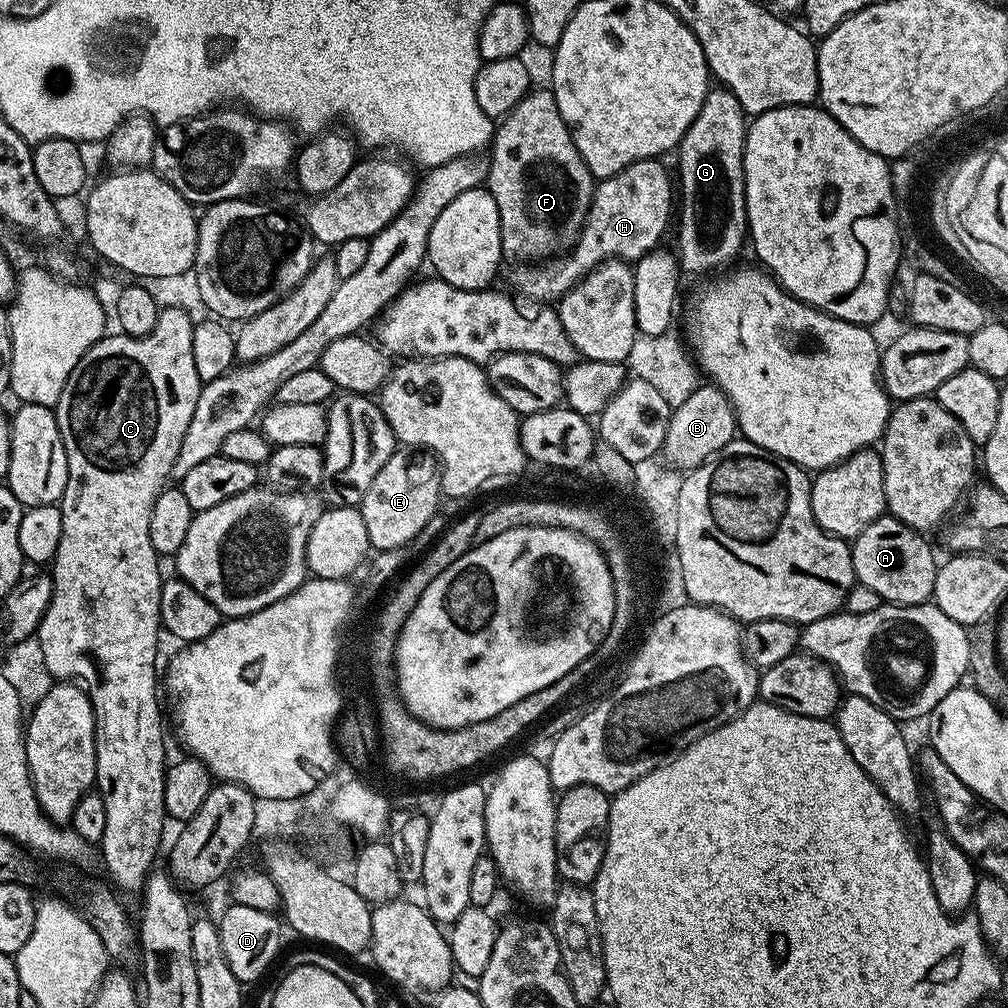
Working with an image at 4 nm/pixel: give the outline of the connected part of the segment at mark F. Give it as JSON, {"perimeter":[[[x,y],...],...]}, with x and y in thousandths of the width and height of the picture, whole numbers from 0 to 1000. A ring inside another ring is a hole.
{"perimeter":[[[543,86],[525,90],[510,105],[510,109],[504,112],[495,120],[491,128],[486,144],[486,158],[484,159],[484,177],[482,186],[487,190],[490,200],[494,200],[494,216],[496,217],[496,231],[498,232],[498,248],[503,257],[512,258],[511,260],[540,260],[545,256],[555,255],[563,251],[567,243],[571,241],[571,236],[575,232],[576,226],[579,225],[579,217],[583,214],[583,208],[587,203],[587,191],[589,189],[589,176],[587,170],[577,161],[577,153],[573,153],[573,145],[569,145],[569,137],[554,109],[554,101],[550,93]]]}

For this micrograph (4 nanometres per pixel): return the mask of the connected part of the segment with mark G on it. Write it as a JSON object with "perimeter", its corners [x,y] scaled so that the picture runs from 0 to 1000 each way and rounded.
{"perimeter":[[[717,85],[703,86],[700,97],[696,101],[696,105],[692,109],[688,121],[685,121],[681,133],[677,136],[673,144],[673,152],[675,151],[675,179],[673,175],[673,214],[675,210],[675,227],[671,230],[671,243],[669,243],[669,246],[673,251],[673,266],[676,271],[688,270],[688,273],[695,273],[694,275],[697,275],[699,272],[706,272],[711,268],[721,267],[729,259],[726,257],[733,252],[734,245],[737,242],[739,245],[740,235],[742,234],[742,209],[740,208],[740,200],[738,199],[738,136],[741,133],[742,123],[740,122],[740,113],[736,109],[732,97],[728,97],[728,93]]]}

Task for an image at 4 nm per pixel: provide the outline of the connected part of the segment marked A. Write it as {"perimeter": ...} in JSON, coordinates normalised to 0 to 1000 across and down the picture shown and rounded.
{"perimeter":[[[883,510],[871,513],[843,540],[850,576],[863,581],[863,585],[867,585],[874,596],[882,599],[907,601],[922,598],[925,595],[931,555],[925,549],[921,535],[918,529],[910,528]]]}

